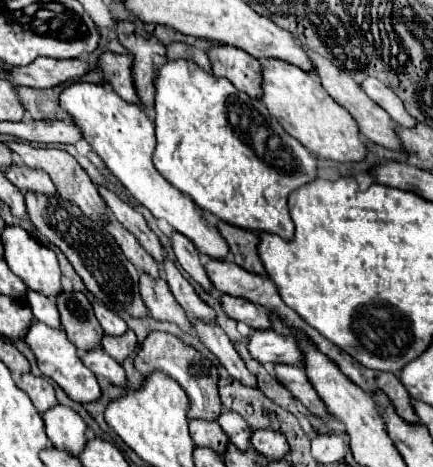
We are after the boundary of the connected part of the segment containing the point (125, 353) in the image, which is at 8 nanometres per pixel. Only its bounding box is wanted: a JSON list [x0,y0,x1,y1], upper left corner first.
[103,331,137,363]

